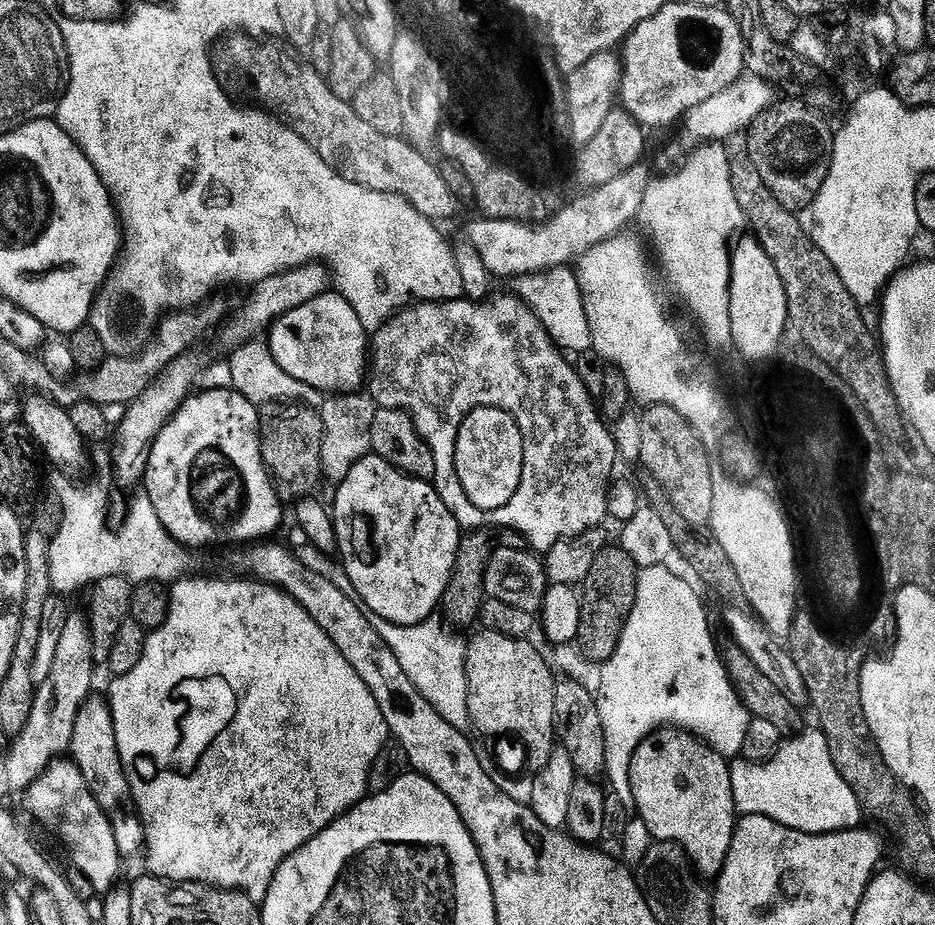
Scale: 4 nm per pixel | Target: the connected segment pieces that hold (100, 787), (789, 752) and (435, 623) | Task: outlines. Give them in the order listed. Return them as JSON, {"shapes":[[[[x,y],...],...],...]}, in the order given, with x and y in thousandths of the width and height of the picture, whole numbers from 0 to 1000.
{"shapes":[[[[90,761],[89,766],[82,772],[75,821],[83,828],[96,858],[101,861],[101,867],[116,882],[129,926],[137,928],[145,920],[150,921],[155,916],[154,897],[141,866],[140,854],[133,840],[133,829],[124,806],[120,774],[107,774],[107,765],[103,765],[103,761]]],[[[871,794],[866,798],[853,799],[851,796],[835,803],[826,818],[814,826],[784,825],[780,829],[780,839],[783,866],[793,881],[817,883],[847,899],[879,903],[886,899],[906,898],[914,896],[917,889],[922,884],[912,856],[898,846],[897,839],[891,832],[890,821],[887,819],[884,810]]],[[[470,665],[459,666],[455,672],[427,682],[417,702],[430,726],[459,763],[488,791],[502,788],[499,774],[499,737],[497,735],[497,705],[499,693],[476,676]]]]}

